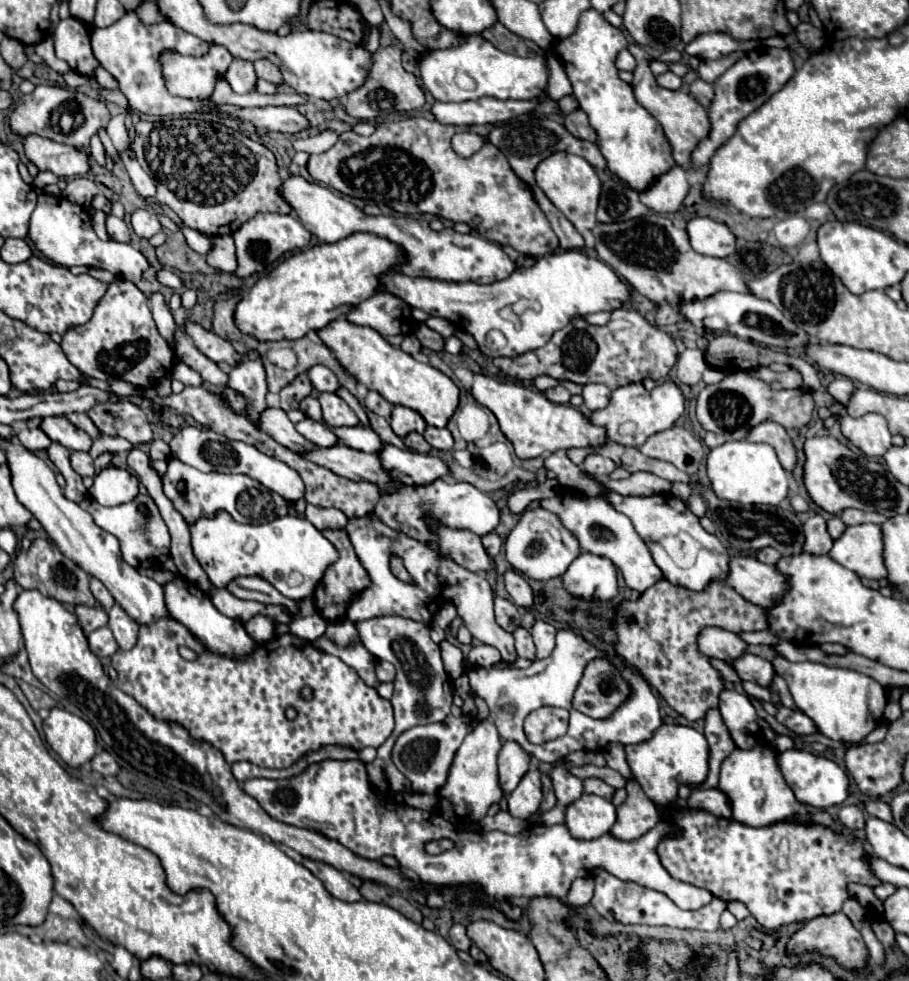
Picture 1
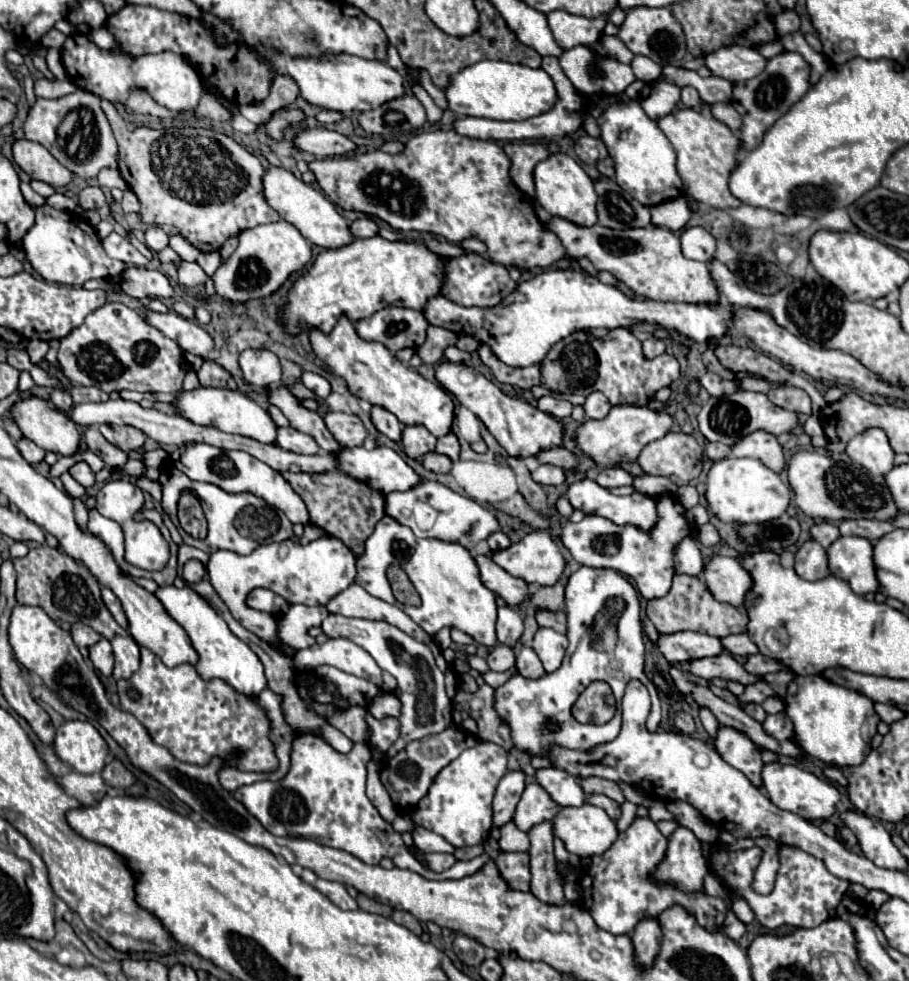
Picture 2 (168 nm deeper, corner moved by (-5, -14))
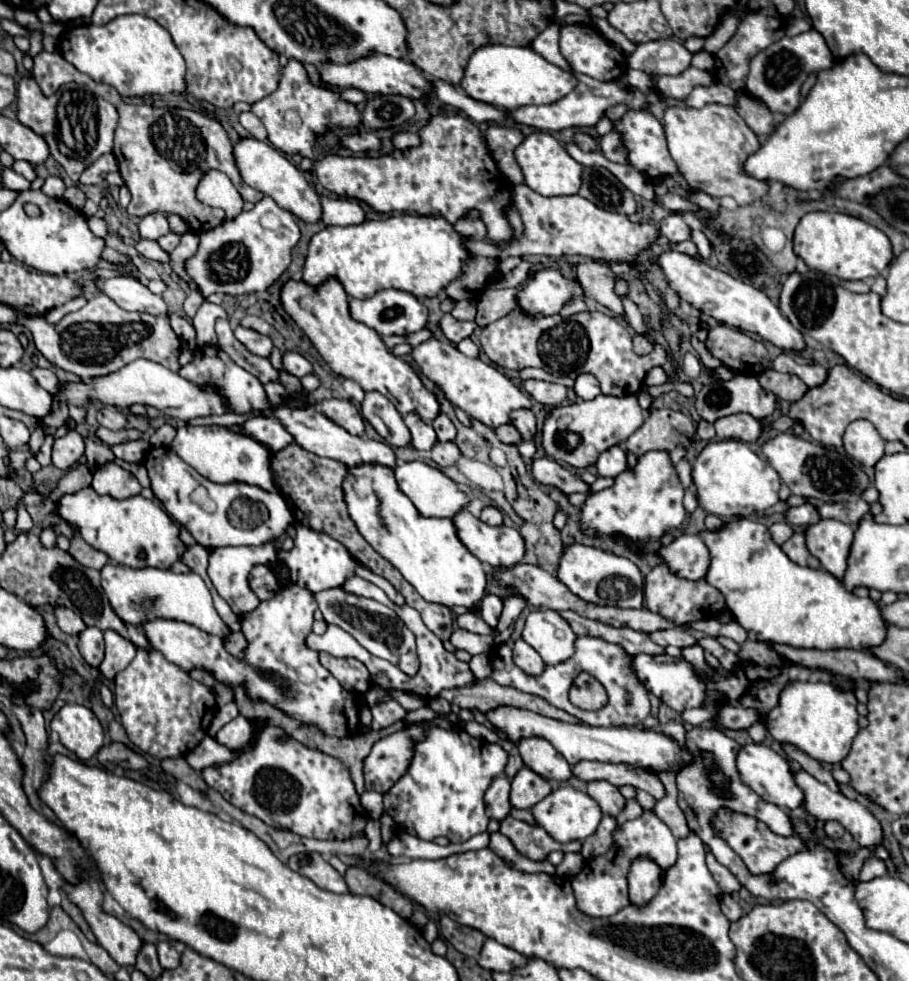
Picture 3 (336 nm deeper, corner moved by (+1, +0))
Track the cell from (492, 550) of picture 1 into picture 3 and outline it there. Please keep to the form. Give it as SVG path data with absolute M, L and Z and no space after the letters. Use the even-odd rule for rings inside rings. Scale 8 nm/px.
M489 505L489 507L483 507L483 511L481 511L481 521L489 523L489 525L501 525L501 523L503 523L503 515L501 515L501 511L499 511L497 507Z

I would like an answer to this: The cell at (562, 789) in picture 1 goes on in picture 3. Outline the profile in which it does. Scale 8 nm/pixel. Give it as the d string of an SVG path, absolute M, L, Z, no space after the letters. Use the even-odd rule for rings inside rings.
M523 737L517 741L523 763L545 779L565 781L571 777L571 767L555 747L541 737Z

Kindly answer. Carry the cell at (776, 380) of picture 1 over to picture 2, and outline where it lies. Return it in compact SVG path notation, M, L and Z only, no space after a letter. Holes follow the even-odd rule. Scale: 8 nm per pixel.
M777 387L777 389L769 389L767 397L777 407L783 407L783 409L789 409L789 411L795 411L795 413L811 415L811 399L803 389Z

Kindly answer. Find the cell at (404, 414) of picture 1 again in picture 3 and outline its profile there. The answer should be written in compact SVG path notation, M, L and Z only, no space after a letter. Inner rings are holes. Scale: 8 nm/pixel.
M409 413L403 419L413 435L413 447L423 449L423 451L431 451L431 447L437 443L437 433L435 433L433 425L429 421L421 419L417 413Z

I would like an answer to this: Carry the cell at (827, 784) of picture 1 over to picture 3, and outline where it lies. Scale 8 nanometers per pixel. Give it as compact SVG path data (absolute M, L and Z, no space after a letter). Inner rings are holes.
M751 743L741 747L741 751L737 753L737 769L741 775L741 781L751 787L755 793L759 793L759 797L763 797L763 801L771 801L775 805L779 805L781 809L797 809L803 803L803 791L795 785L793 781L793 771L789 767L789 763L777 755L773 749L759 745L759 743Z

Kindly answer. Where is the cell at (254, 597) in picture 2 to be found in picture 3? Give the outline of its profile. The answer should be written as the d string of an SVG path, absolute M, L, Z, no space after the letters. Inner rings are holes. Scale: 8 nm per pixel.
M255 565L251 569L249 583L259 599L271 599L279 591L279 581L269 565Z

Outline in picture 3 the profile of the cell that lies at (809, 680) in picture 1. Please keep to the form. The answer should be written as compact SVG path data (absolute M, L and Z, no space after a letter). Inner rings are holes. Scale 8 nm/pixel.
M795 681L787 683L781 693L779 705L767 713L765 725L777 743L791 743L803 749L809 757L827 765L837 765L851 751L851 743L859 733L857 725L857 699L853 689L839 689L831 683Z

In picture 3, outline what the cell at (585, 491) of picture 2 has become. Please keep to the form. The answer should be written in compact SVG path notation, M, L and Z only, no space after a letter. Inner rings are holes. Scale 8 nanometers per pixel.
M535 457L531 463L531 473L533 477L543 483L543 485L555 485L559 487L563 493L571 495L571 493L585 493L589 489L587 483L583 483L577 475L573 475L571 471L563 469L559 463L555 463L549 457Z

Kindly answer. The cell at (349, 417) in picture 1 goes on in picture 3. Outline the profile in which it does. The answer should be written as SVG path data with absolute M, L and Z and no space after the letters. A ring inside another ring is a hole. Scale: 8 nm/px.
M325 399L321 403L321 411L331 421L335 421L345 431L349 431L351 435L363 435L365 433L363 417L361 417L361 413L357 411L357 407L351 401L347 401L347 399Z

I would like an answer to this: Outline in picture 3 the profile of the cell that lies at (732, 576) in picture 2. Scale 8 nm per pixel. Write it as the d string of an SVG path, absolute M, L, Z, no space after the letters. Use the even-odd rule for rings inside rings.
M679 535L669 545L661 545L657 555L667 561L671 573L679 577L699 581L707 575L709 551L697 535Z

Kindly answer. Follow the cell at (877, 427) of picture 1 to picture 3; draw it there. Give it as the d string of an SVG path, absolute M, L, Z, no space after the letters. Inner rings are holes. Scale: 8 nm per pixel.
M859 419L845 429L843 447L851 459L865 467L873 467L883 457L885 441L869 421Z

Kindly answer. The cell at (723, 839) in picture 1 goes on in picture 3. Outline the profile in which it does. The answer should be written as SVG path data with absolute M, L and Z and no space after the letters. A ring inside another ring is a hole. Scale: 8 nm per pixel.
M727 807L717 811L717 815L713 817L713 827L717 829L719 837L723 837L727 841L727 845L731 845L731 849L735 849L735 853L743 859L743 863L747 865L747 869L753 875L773 873L773 869L781 861L785 861L787 857L795 855L797 851L801 851L805 847L799 837L781 837L781 835L775 835L775 833L771 833L771 829L763 821L759 821L755 817L741 815L741 813L735 813L735 811L729 811Z

